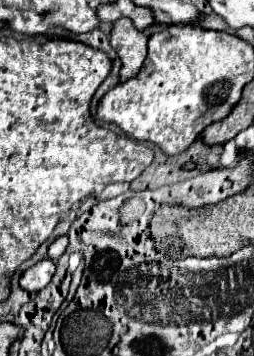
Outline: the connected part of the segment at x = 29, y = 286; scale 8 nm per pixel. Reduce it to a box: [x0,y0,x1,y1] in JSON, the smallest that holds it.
[20,258,54,292]

